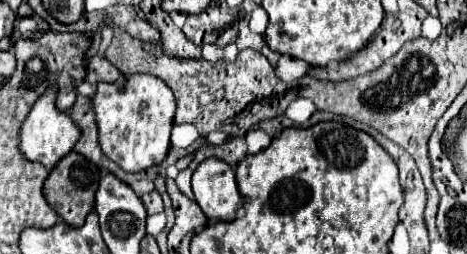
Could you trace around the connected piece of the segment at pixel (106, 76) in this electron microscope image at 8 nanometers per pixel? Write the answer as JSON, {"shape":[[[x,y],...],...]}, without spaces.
{"shape":[[[93,56],[93,58],[89,60],[89,64],[87,64],[87,76],[85,76],[85,80],[95,86],[95,84],[101,82],[101,80],[103,80],[103,82],[115,82],[115,80],[119,78],[119,74],[121,74],[121,72],[119,72],[113,64],[109,64],[107,58]]]}

